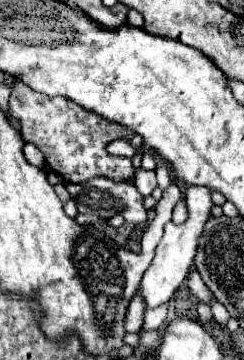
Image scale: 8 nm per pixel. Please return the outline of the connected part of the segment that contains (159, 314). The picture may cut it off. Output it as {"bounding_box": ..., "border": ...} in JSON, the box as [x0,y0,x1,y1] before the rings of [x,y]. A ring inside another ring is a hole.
{"bounding_box":[142,306,168,332],"border":[[[158,306],[154,310],[146,310],[146,316],[144,316],[144,326],[142,330],[144,332],[150,332],[150,330],[158,330],[162,326],[162,322],[166,320],[166,310],[168,306]]]}

